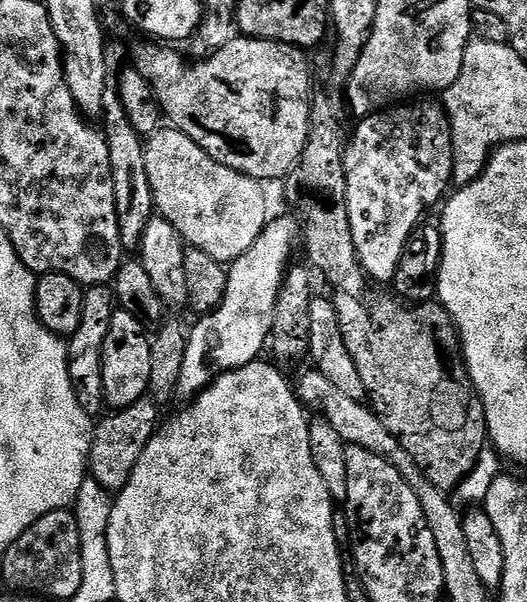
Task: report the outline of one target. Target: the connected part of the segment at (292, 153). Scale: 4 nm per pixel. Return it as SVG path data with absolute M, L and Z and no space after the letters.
M240 35L239 40L228 39L223 47L218 47L210 53L212 55L208 60L199 60L192 66L191 72L187 69L187 64L183 61L183 56L179 52L174 52L174 47L164 46L159 42L143 42L147 44L135 44L129 48L129 60L133 67L144 75L152 84L153 90L156 92L156 98L162 108L162 115L170 121L176 129L184 132L189 138L195 140L197 146L201 150L209 154L210 158L216 160L217 163L224 164L226 167L243 175L251 176L260 182L268 182L267 180L282 181L296 167L305 150L307 139L310 134L310 110L313 97L313 89L311 90L311 64L307 61L308 53L302 48L295 48L292 44L278 44L275 40L253 40L250 36Z

